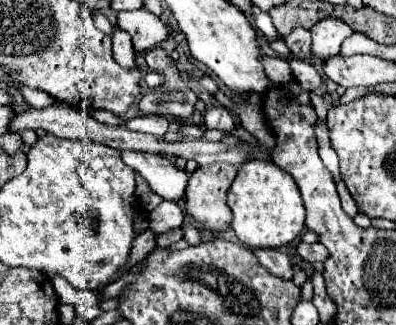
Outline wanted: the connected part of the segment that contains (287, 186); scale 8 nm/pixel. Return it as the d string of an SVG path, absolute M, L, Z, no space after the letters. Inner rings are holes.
M251 159L239 167L227 191L227 205L233 213L231 229L243 245L253 249L279 249L299 237L305 227L305 207L293 177L269 159Z

